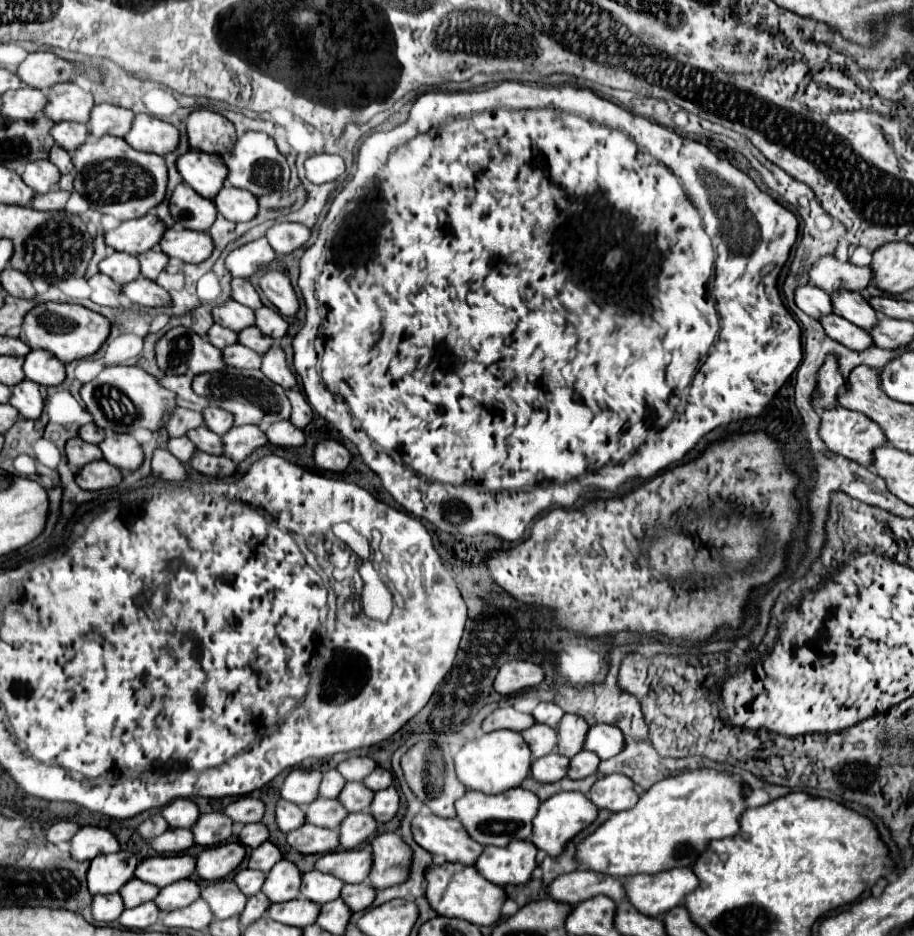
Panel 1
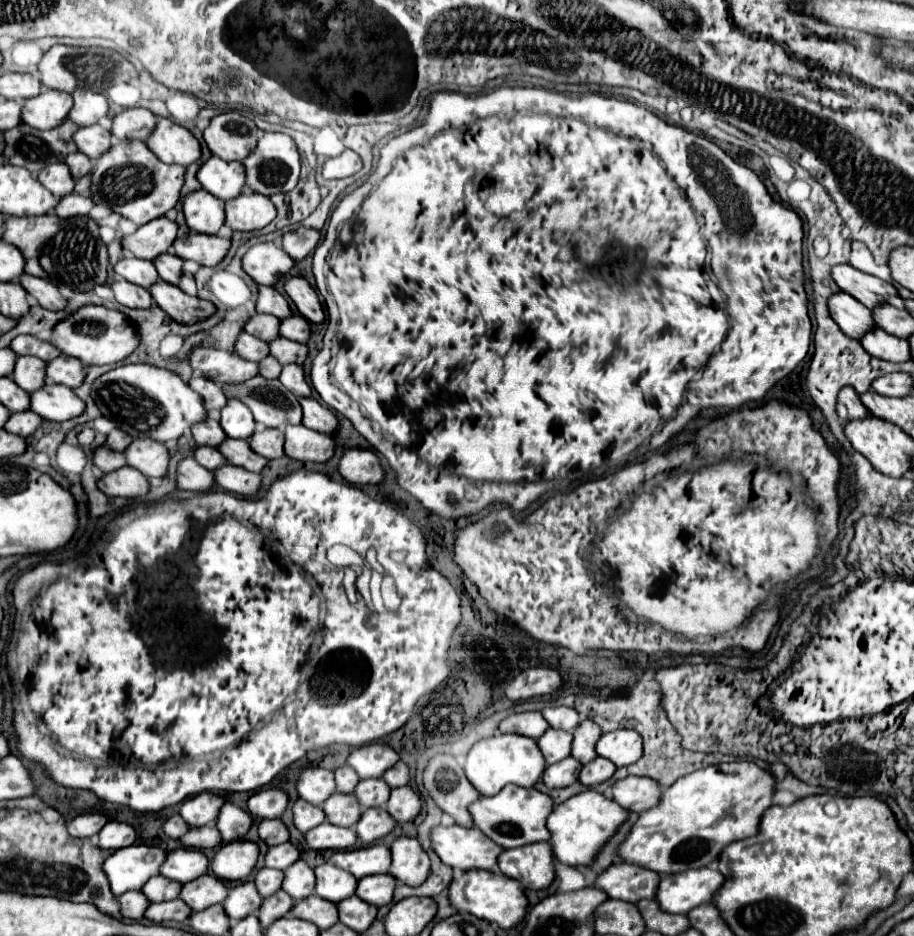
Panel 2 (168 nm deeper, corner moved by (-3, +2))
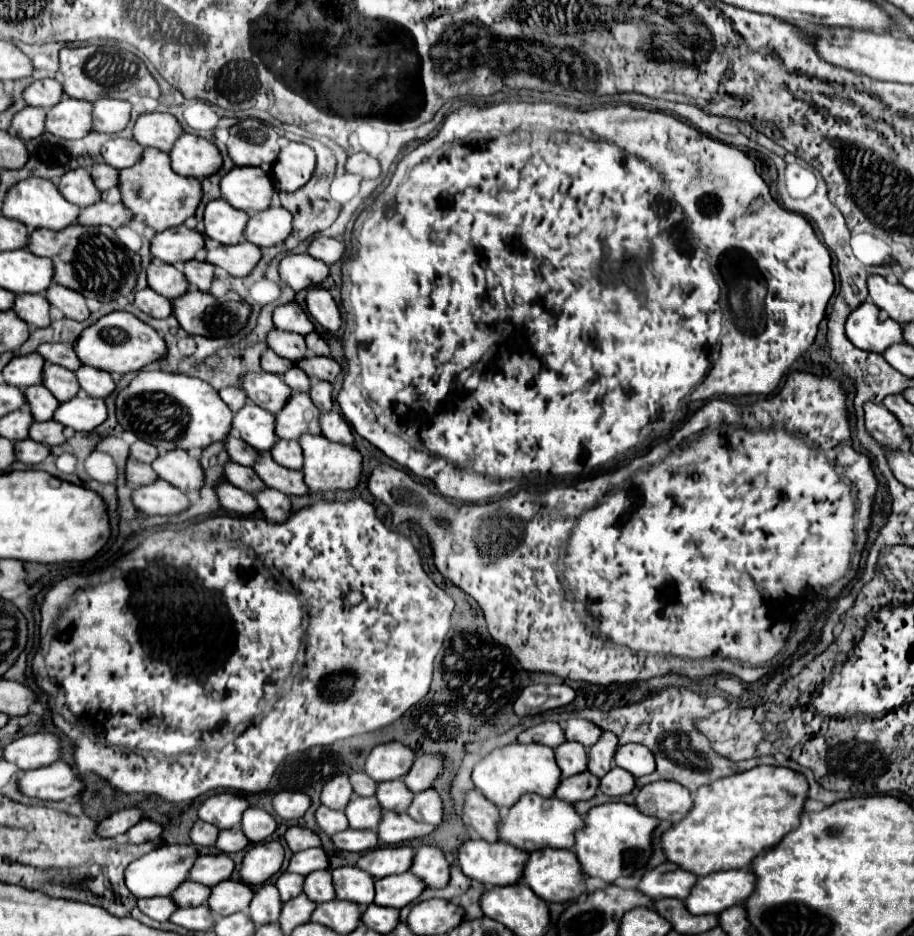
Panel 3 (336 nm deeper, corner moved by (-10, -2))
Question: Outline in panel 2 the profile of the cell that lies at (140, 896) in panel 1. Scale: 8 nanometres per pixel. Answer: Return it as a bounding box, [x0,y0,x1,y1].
[140,876,182,902]

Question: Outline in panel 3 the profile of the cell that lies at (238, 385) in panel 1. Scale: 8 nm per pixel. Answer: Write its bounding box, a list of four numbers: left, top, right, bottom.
[277,392,321,440]

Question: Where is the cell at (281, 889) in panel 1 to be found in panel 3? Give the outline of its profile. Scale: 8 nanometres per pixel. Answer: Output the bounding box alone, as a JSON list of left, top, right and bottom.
[305,870,335,904]

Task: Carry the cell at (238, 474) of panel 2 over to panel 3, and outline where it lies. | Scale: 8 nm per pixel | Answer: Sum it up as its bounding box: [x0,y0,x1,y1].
[255,488,293,524]

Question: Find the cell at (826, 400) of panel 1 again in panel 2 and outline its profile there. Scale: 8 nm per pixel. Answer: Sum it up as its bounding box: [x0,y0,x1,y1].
[836,386,870,422]

